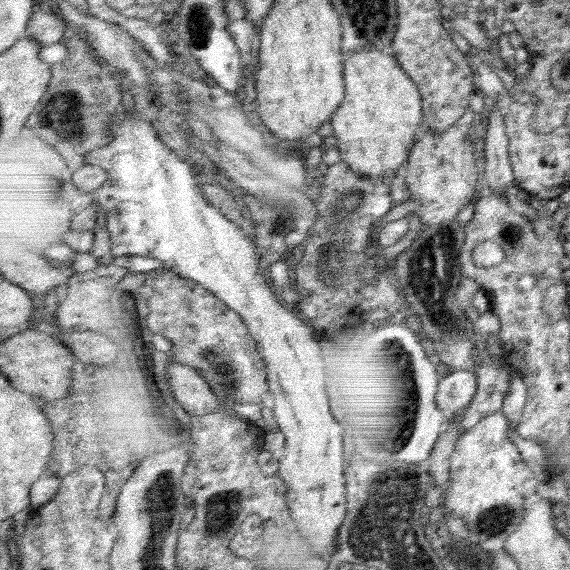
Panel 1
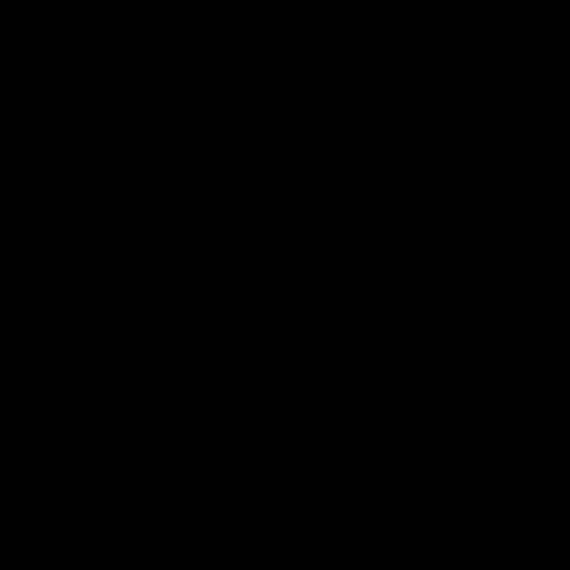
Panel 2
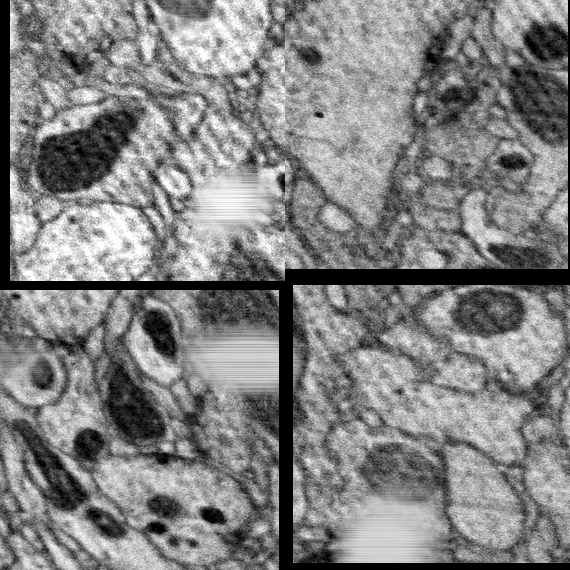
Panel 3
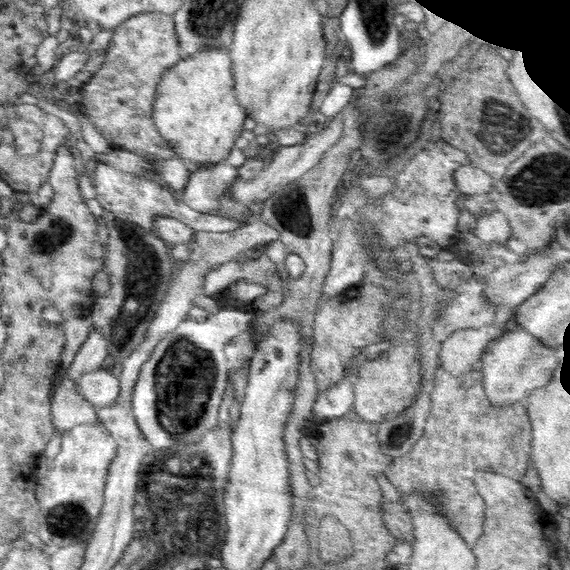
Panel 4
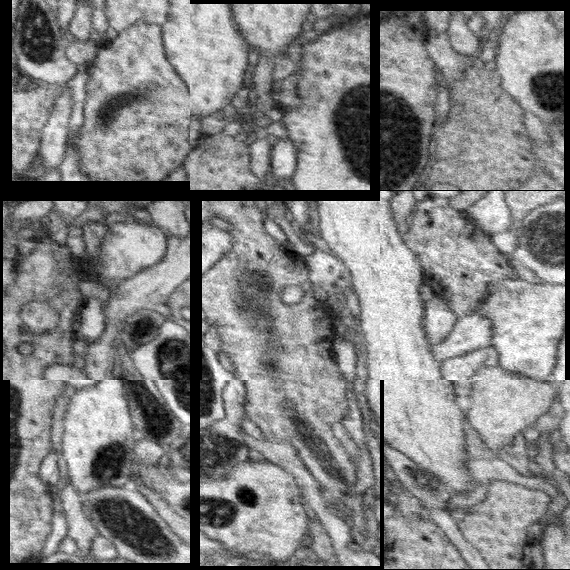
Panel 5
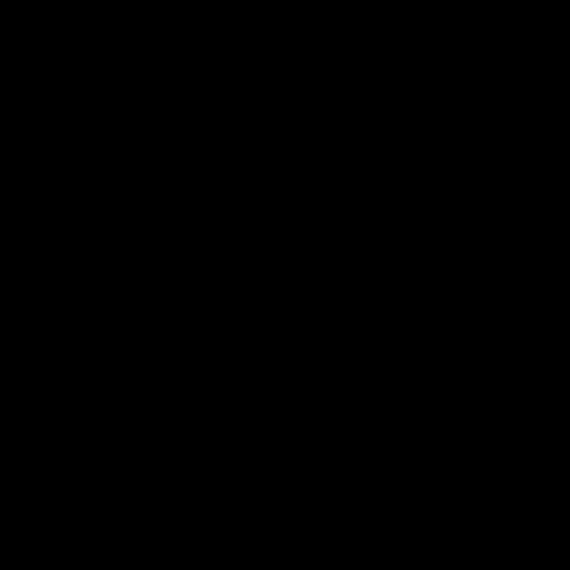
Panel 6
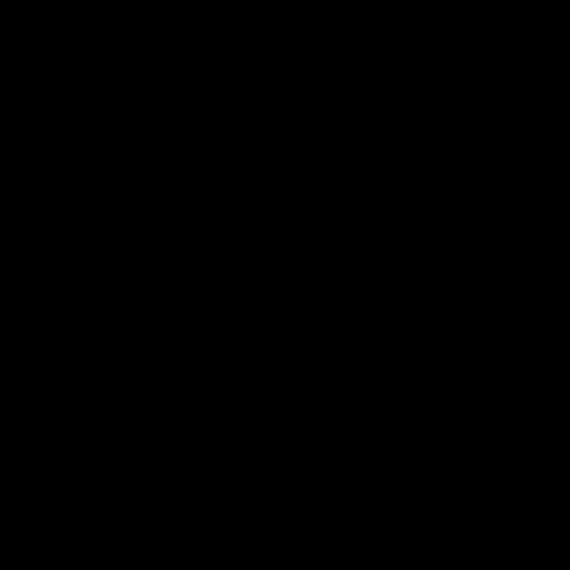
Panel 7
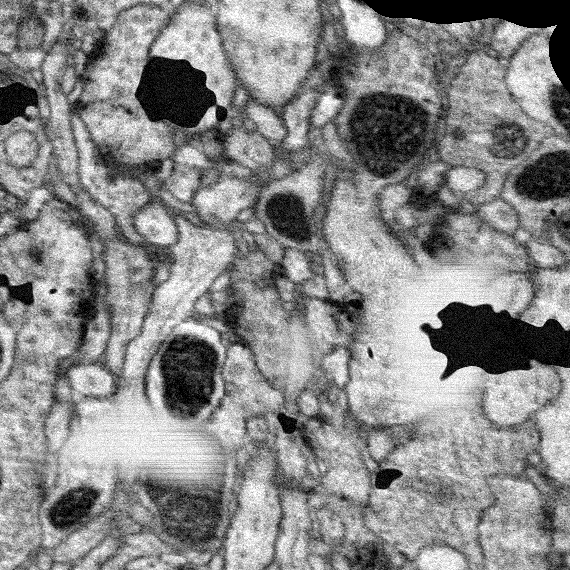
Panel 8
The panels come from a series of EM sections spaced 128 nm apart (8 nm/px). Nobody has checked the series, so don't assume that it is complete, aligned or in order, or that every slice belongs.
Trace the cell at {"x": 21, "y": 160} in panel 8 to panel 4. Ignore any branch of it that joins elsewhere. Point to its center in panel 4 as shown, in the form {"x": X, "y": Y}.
{"x": 28, "y": 135}

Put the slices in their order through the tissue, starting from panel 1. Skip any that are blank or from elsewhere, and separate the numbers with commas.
1, 4, 8, 5, 3

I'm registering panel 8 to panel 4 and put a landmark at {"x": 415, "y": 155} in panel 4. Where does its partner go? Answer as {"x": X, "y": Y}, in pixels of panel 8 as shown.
{"x": 417, "y": 159}

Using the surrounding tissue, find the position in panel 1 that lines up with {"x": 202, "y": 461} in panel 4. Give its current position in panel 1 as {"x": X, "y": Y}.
{"x": 365, "y": 466}

